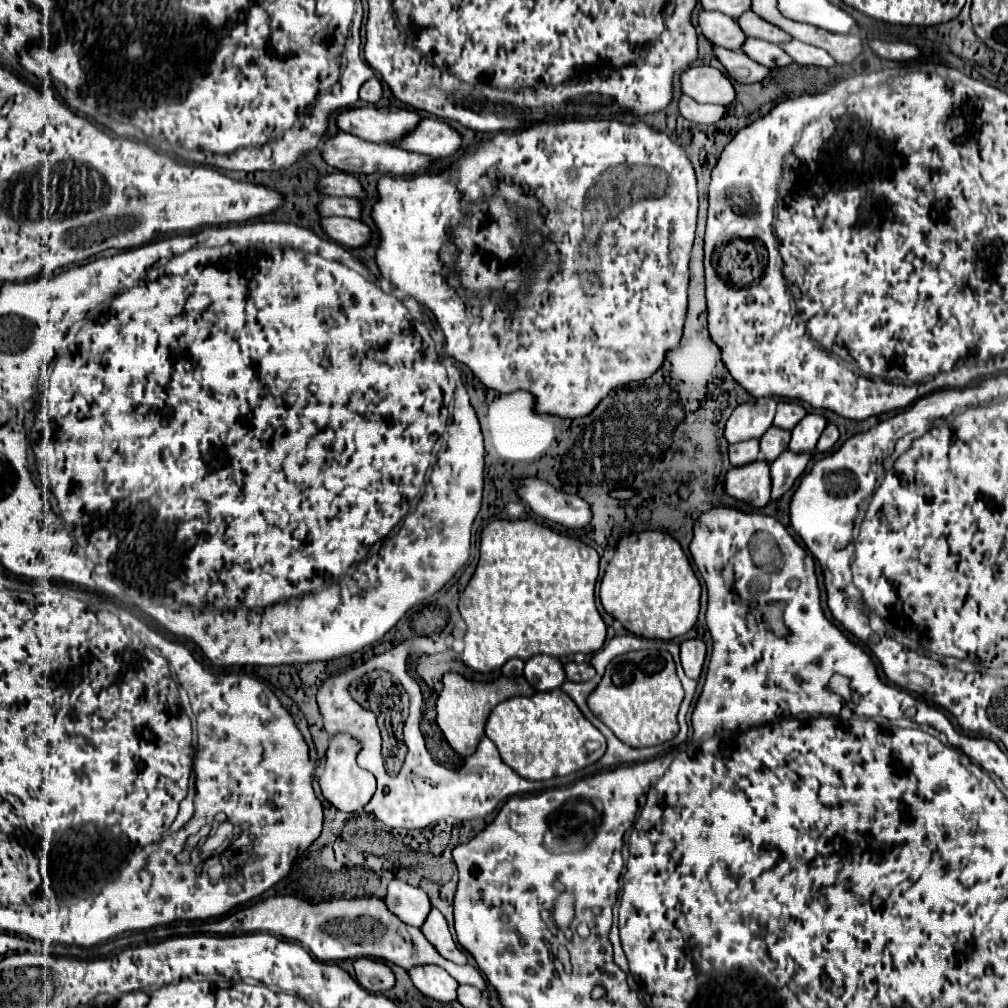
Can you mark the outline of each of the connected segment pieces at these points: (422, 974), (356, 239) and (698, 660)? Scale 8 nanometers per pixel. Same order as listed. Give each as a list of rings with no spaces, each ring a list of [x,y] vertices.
[[[414,966],[408,970],[414,986],[428,998],[440,1000],[440,1002],[452,1002],[456,1000],[456,988],[458,982],[442,968],[438,966]]]
[[[320,218],[326,236],[344,248],[358,248],[370,240],[370,228],[352,218]]]
[[[694,638],[694,640],[684,640],[680,644],[680,660],[688,678],[692,680],[700,678],[704,658],[706,658],[706,644],[702,640]]]

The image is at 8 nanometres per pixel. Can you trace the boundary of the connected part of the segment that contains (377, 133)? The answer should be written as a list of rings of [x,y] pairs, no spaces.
[[[348,108],[336,116],[336,126],[370,142],[394,142],[416,128],[422,118],[404,108]]]

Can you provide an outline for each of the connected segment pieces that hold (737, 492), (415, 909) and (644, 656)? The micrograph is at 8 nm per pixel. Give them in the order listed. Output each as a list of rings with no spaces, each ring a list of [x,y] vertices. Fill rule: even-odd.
[[[762,460],[742,468],[732,468],[726,474],[724,490],[738,502],[764,508],[770,502],[770,466]]]
[[[392,880],[388,884],[384,902],[386,902],[388,910],[392,914],[396,914],[404,924],[416,926],[416,928],[422,926],[428,912],[432,910],[426,892],[416,886],[410,886],[402,880]]]
[[[634,650],[616,656],[588,696],[588,708],[624,744],[632,748],[656,746],[678,734],[676,714],[684,698],[684,688],[676,676],[676,664],[668,650]]]

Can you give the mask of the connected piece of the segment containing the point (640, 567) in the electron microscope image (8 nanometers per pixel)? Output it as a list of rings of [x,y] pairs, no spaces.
[[[644,530],[618,540],[600,582],[600,602],[620,624],[642,638],[672,640],[686,634],[698,618],[700,582],[682,546],[660,530]]]

